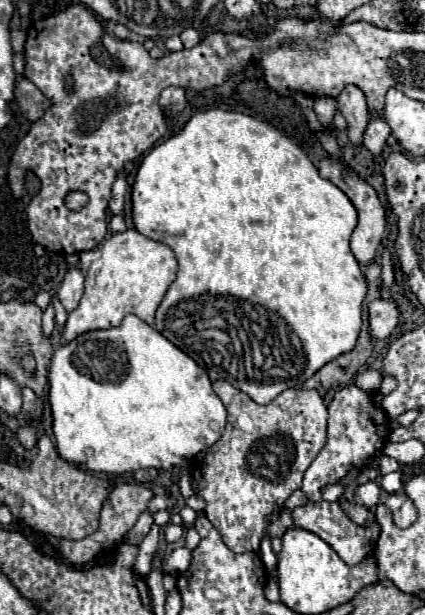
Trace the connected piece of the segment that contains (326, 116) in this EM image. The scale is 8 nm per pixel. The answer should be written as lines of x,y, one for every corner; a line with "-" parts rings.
316,98
316,102
314,102
314,112
316,112
318,120
320,120
324,126
330,126
330,124
332,124
334,110
336,110
336,100
334,100
334,98

